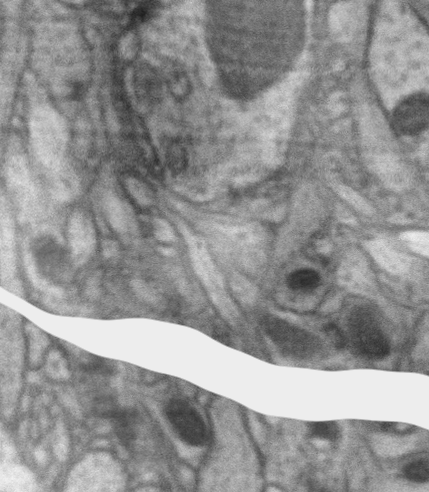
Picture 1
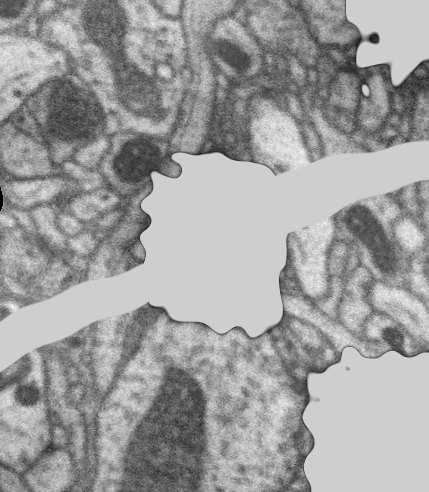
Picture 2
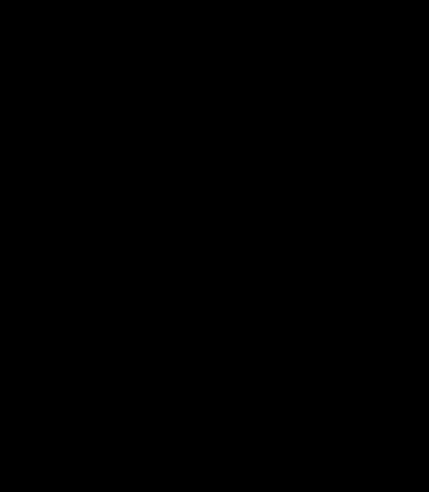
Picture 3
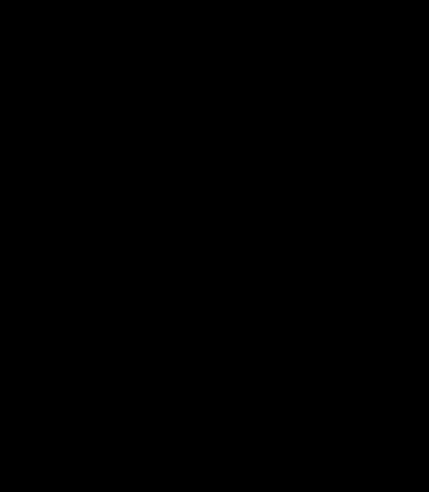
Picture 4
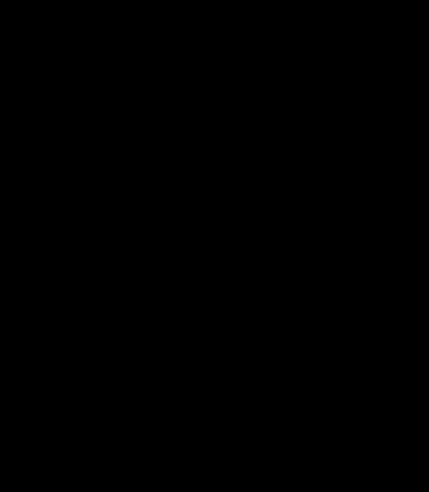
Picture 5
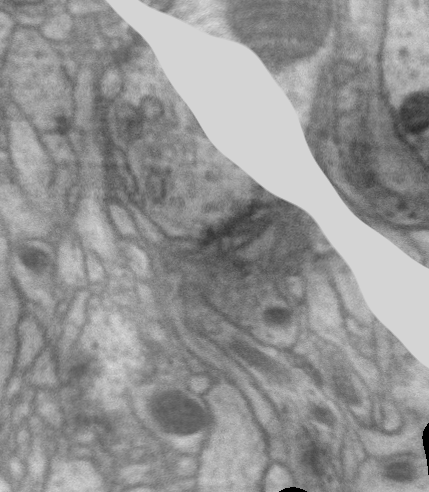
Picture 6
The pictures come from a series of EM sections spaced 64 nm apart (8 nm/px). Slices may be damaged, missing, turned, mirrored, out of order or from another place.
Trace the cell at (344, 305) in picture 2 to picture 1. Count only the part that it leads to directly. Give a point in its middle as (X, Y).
(82, 237)

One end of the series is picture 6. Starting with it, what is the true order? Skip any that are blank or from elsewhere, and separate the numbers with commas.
6, 1, 2

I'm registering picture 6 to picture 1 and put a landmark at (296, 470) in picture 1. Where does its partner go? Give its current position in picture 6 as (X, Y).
(300, 448)

